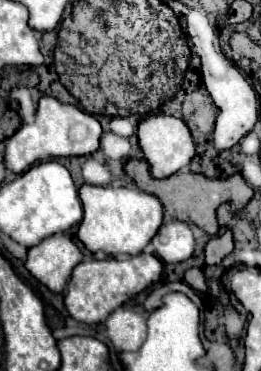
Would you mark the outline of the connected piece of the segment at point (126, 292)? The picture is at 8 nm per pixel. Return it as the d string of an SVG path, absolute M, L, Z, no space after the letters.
M148 253L122 257L122 259L110 257L104 261L96 261L96 259L82 261L74 267L72 279L68 283L68 293L64 297L64 305L68 313L82 323L88 325L104 323L114 309L126 305L138 293L154 285L160 277L162 277L162 261L156 255L148 255Z

